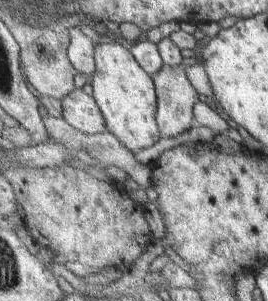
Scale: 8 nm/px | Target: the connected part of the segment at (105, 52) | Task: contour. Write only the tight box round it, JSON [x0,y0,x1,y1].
[91,42,162,152]

